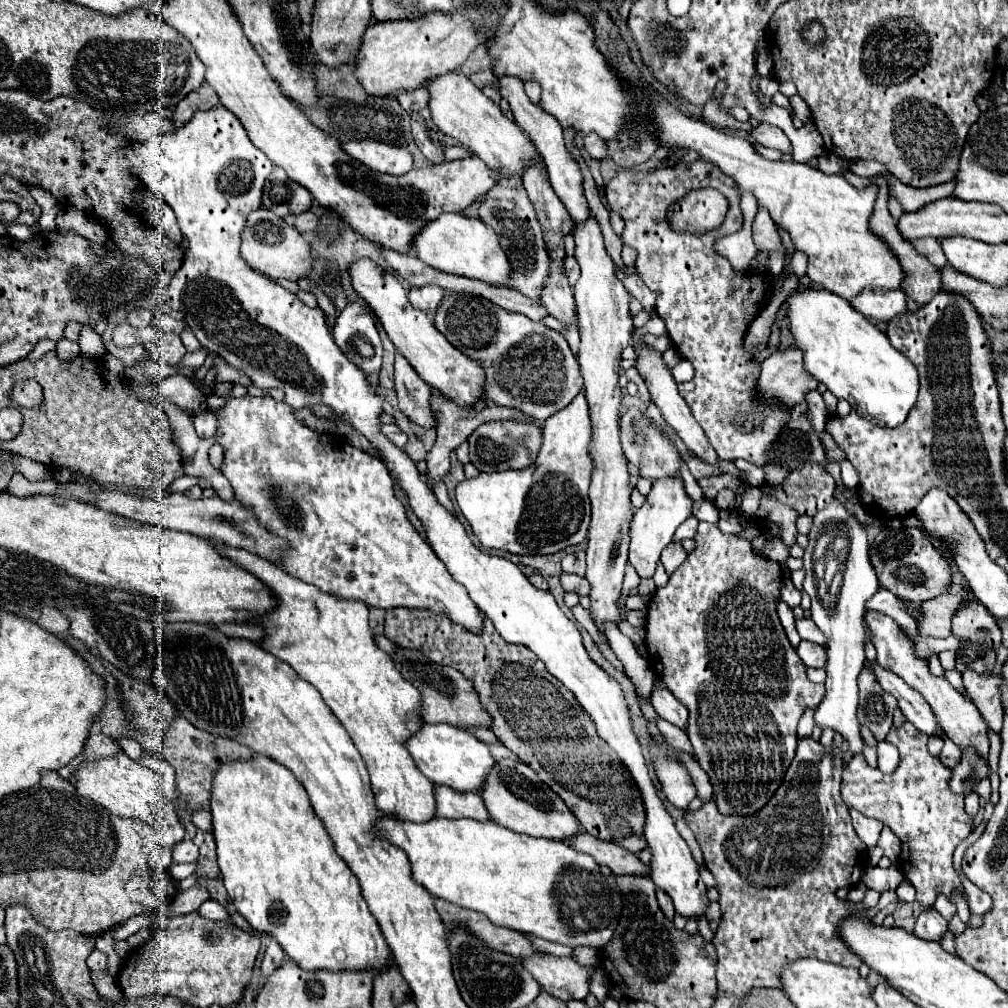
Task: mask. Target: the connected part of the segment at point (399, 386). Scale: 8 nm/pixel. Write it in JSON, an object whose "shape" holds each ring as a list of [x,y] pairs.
{"shape":[[[398,353],[394,363],[394,381],[398,395],[398,409],[418,427],[436,427],[436,417],[430,409],[430,387],[418,377],[412,365]]]}

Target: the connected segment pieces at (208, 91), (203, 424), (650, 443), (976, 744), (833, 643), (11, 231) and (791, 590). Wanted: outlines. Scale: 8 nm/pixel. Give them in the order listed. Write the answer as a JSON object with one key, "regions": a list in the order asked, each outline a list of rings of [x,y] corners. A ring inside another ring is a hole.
{"regions":[[[[202,83],[200,89],[188,93],[188,97],[176,105],[174,123],[182,125],[182,123],[186,123],[186,119],[192,119],[194,113],[204,111],[204,109],[212,109],[218,103],[220,103],[220,99],[216,97],[216,91],[208,83]]],[[[204,411],[194,417],[194,428],[200,437],[210,437],[215,434],[217,419],[215,414],[210,411]]],[[[626,407],[620,415],[620,441],[622,441],[622,449],[624,449],[624,455],[630,463],[634,463],[638,469],[640,469],[640,475],[642,477],[648,477],[648,479],[660,479],[660,477],[678,477],[684,481],[684,489],[686,489],[686,495],[692,499],[692,501],[702,501],[704,495],[702,495],[702,489],[700,485],[696,483],[696,479],[692,477],[692,473],[688,471],[688,465],[684,463],[684,459],[680,457],[678,449],[674,447],[672,441],[668,441],[660,429],[652,423],[650,417],[646,417],[646,413],[642,413],[640,409],[636,407]]],[[[868,611],[868,625],[870,625],[870,631],[872,631],[870,639],[876,645],[876,661],[880,665],[884,665],[884,669],[892,669],[898,677],[902,677],[904,681],[908,681],[908,685],[912,685],[916,691],[922,693],[922,697],[932,707],[932,711],[938,719],[938,725],[944,729],[948,739],[952,739],[960,749],[974,747],[976,755],[988,765],[988,753],[990,753],[988,727],[986,727],[978,707],[968,697],[960,695],[944,677],[930,675],[928,663],[914,655],[914,647],[910,645],[910,641],[902,633],[900,625],[890,615],[884,615],[880,611]]],[[[832,501],[830,505],[826,505],[824,509],[820,509],[814,517],[812,517],[812,529],[808,533],[808,547],[804,549],[804,571],[806,571],[806,579],[804,579],[804,591],[810,595],[812,599],[812,621],[820,627],[820,631],[828,633],[828,645],[824,647],[828,653],[828,665],[826,665],[826,693],[822,703],[816,708],[814,713],[814,721],[818,727],[826,729],[834,729],[836,733],[840,733],[850,747],[852,755],[862,755],[862,735],[860,735],[860,723],[856,719],[856,709],[858,709],[858,685],[856,685],[856,677],[864,667],[864,639],[866,639],[866,631],[862,627],[862,617],[866,613],[864,603],[876,593],[878,589],[878,577],[876,571],[870,563],[870,555],[868,555],[868,535],[866,535],[866,527],[848,511],[846,503],[838,503]],[[835,523],[846,523],[846,531],[848,531],[848,539],[850,539],[850,547],[848,547],[848,559],[844,565],[844,573],[842,573],[842,583],[840,589],[832,589],[832,585],[820,585],[820,581],[814,577],[814,563],[812,563],[812,553],[814,553],[814,545],[818,535],[826,531],[826,525]]],[[[16,224],[7,228],[8,235],[18,241],[28,241],[34,236],[30,228],[23,224]]],[[[786,577],[782,581],[782,601],[788,605],[788,607],[796,607],[800,605],[800,591],[794,587],[792,579]]]]}

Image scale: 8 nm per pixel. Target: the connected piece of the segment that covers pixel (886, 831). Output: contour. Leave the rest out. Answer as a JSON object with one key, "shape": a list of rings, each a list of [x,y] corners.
{"shape":[[[884,827],[882,833],[880,833],[880,845],[884,849],[884,855],[896,863],[898,861],[898,855],[900,855],[900,839],[892,833],[890,827]]]}

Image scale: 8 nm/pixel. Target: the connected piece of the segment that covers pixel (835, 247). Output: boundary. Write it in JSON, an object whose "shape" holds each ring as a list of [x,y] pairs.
{"shape":[[[658,95],[658,101],[652,111],[652,121],[656,125],[656,133],[660,137],[660,143],[664,149],[686,149],[686,151],[696,151],[698,157],[712,161],[716,167],[720,167],[722,173],[730,175],[736,183],[738,189],[752,191],[754,197],[758,199],[760,207],[766,207],[772,215],[772,219],[790,233],[794,245],[798,251],[804,251],[808,255],[808,277],[812,283],[822,283],[828,291],[852,299],[860,289],[866,287],[888,287],[888,289],[900,289],[904,281],[904,269],[898,263],[898,257],[892,253],[888,243],[878,237],[870,229],[870,215],[874,211],[874,203],[878,199],[878,187],[868,185],[868,187],[854,187],[850,185],[842,175],[826,175],[814,165],[808,163],[798,163],[798,161],[768,161],[760,157],[752,143],[746,137],[740,135],[730,135],[724,131],[718,131],[710,127],[704,121],[690,119],[682,115],[678,109],[674,109],[662,95]]]}

